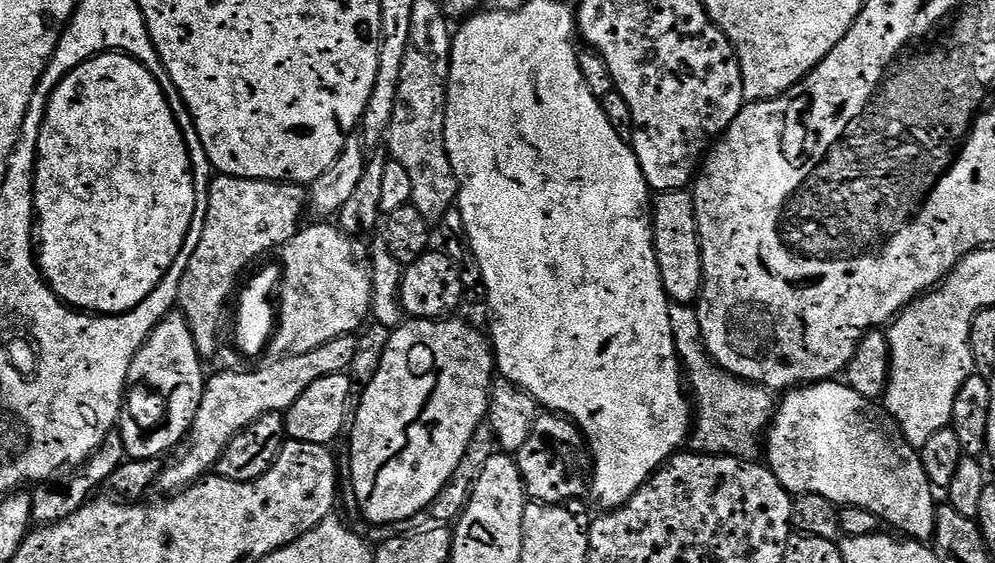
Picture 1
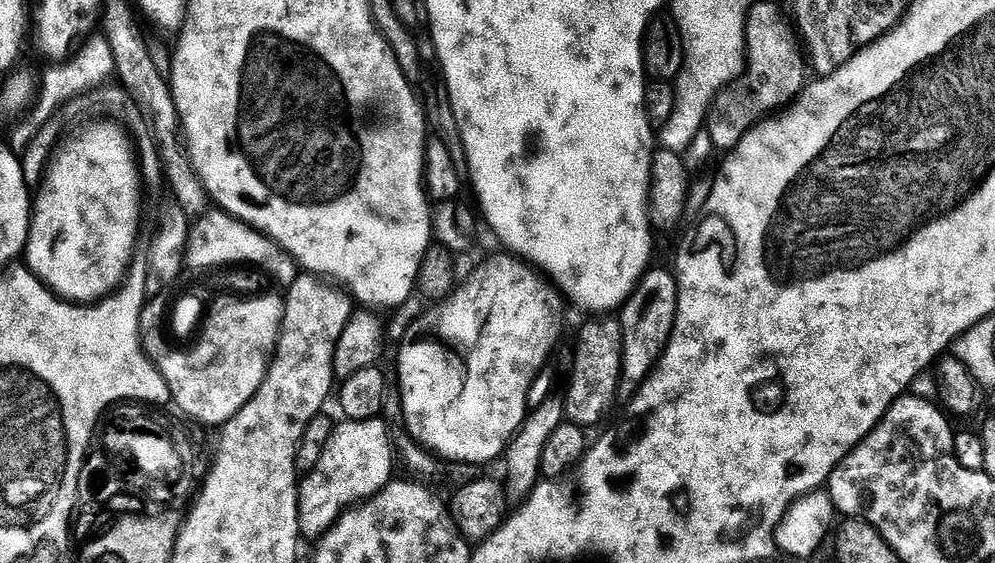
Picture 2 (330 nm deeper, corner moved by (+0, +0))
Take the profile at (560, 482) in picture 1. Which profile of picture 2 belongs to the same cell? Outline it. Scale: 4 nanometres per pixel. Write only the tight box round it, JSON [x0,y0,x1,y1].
[618,267,678,382]

